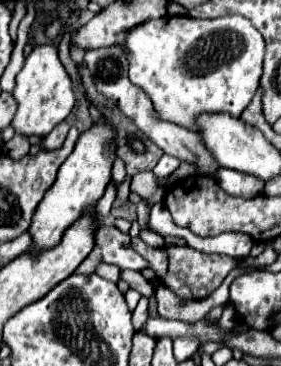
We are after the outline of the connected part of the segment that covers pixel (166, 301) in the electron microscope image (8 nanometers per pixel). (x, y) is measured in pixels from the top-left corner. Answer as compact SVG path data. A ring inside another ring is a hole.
M253 267L235 268L223 280L223 284L211 296L207 296L205 300L183 300L171 288L167 288L165 284L159 284L157 292L155 292L155 298L157 298L157 304L159 304L159 316L183 320L183 322L201 320L211 308L229 300L229 287L237 276L257 269Z

